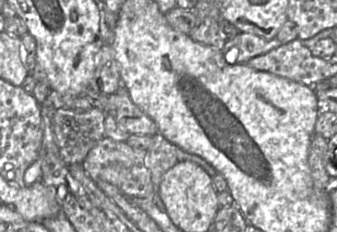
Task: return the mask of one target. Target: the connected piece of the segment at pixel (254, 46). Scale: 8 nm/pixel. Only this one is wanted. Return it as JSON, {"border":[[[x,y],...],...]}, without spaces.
{"border":[[[239,32],[233,38],[227,38],[225,45],[220,49],[228,64],[246,63],[249,59],[265,54],[281,46],[275,38],[264,39],[248,32]]]}

